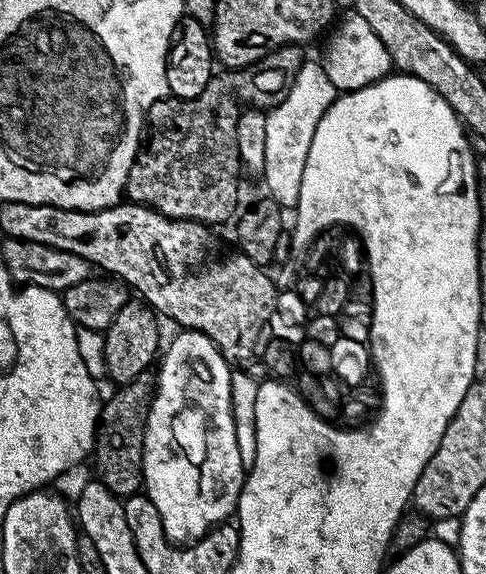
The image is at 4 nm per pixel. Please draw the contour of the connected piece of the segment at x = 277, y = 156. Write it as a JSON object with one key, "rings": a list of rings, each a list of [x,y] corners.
{"rings":[[[306,62],[295,74],[295,82],[283,98],[281,104],[276,104],[267,115],[267,158],[265,159],[265,170],[263,181],[268,195],[281,207],[282,210],[296,209],[299,202],[299,186],[303,182],[303,166],[307,166],[307,152],[311,150],[311,138],[315,138],[315,130],[323,118],[323,114],[331,107],[337,98],[339,89],[333,84],[331,78],[327,78],[324,63]]]}

